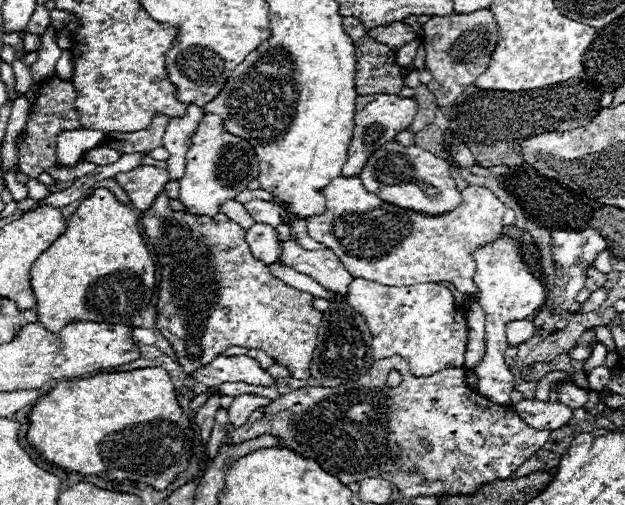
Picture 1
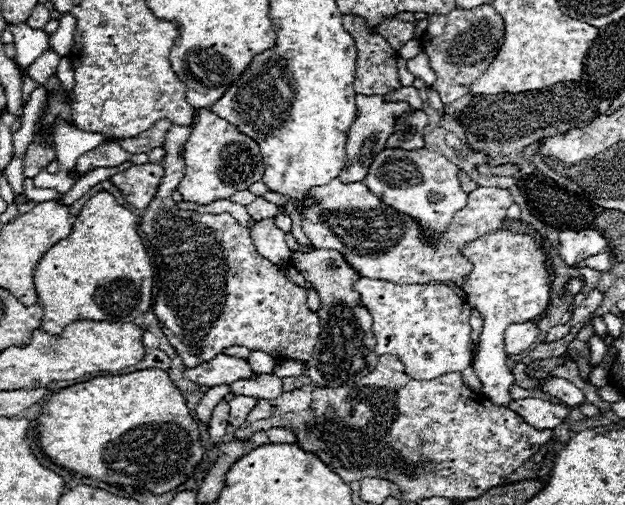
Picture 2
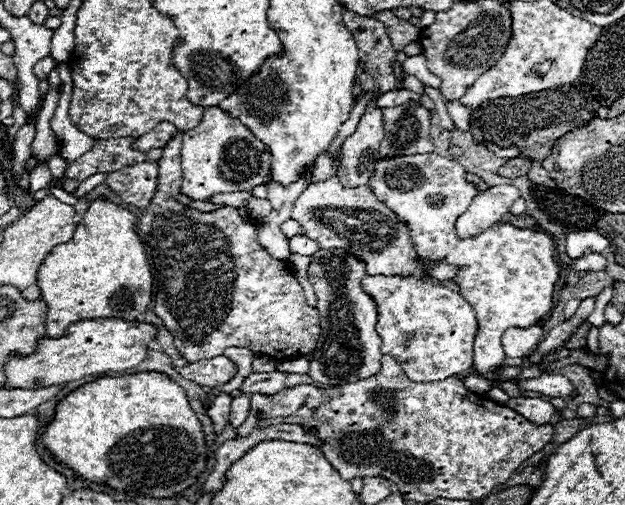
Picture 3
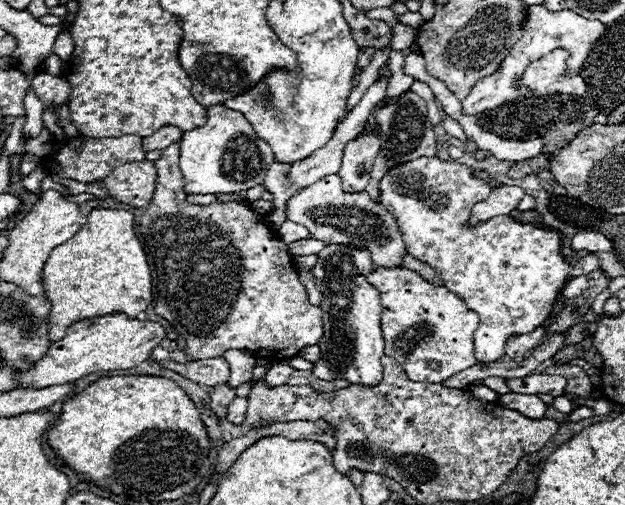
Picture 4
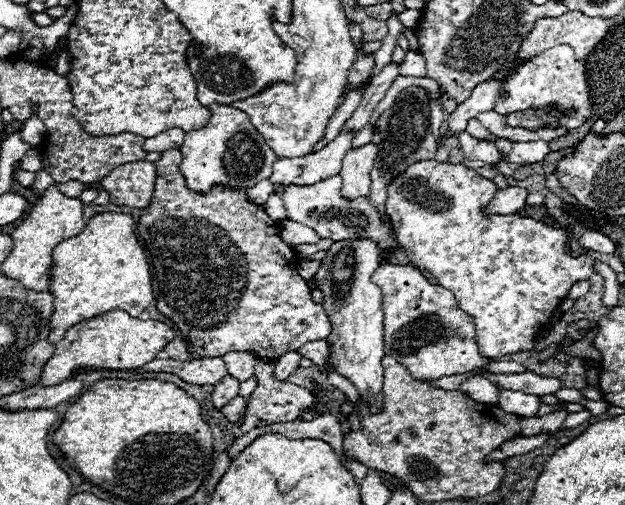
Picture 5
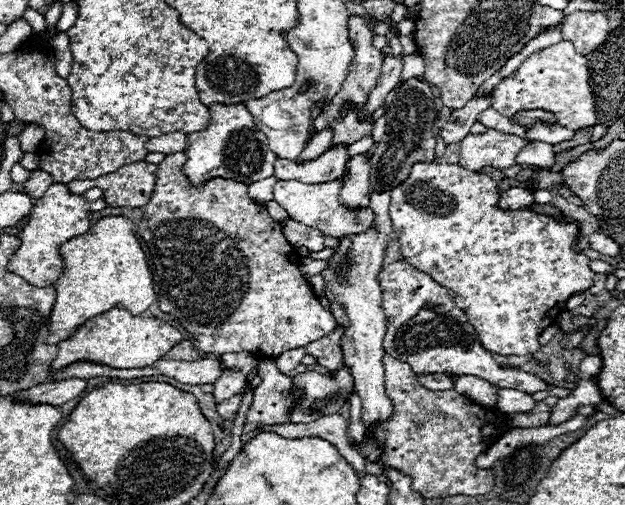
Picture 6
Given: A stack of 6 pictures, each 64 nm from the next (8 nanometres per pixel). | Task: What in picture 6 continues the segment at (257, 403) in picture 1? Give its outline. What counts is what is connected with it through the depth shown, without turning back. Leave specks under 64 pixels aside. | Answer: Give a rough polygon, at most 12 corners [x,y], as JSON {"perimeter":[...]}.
{"perimeter":[[242,394],[218,404],[222,418],[234,420]]}

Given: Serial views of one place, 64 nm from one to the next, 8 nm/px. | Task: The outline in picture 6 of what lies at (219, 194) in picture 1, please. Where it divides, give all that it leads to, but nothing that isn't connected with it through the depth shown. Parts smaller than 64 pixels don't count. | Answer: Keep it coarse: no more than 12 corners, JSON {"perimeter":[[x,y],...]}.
{"perimeter":[[210,104],[208,128],[186,136],[182,172],[270,178],[278,156],[242,104]]}

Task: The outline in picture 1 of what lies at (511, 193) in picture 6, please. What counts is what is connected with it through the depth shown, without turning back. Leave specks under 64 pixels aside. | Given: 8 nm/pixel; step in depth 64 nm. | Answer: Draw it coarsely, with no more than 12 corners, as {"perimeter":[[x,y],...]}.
{"perimeter":[[332,180],[308,236],[354,278],[478,294],[506,210],[468,186],[426,216]]}

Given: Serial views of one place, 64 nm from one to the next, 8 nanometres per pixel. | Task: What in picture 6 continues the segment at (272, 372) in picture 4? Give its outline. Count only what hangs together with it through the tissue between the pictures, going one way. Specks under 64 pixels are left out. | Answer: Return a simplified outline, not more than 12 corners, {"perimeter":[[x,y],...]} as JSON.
{"perimeter":[[304,348],[284,352],[278,356],[282,374],[290,374],[290,370],[302,362]]}

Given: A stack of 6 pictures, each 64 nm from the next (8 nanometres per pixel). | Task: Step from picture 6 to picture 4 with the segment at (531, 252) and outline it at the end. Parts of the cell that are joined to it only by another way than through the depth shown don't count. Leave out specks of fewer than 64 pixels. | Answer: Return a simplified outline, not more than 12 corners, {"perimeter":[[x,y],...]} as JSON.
{"perimeter":[[416,158],[378,184],[410,256],[480,318],[478,364],[532,332],[574,266],[560,234],[498,216],[464,164]]}

